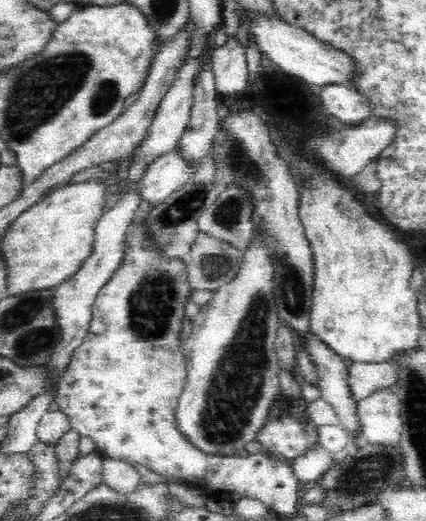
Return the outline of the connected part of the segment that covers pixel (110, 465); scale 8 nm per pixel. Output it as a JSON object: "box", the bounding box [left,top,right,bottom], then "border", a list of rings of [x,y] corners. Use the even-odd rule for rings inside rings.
{"box":[102,456,143,493],"border":[[[102,456],[103,483],[118,493],[131,493],[142,481],[143,476],[129,463],[117,458]]]}

